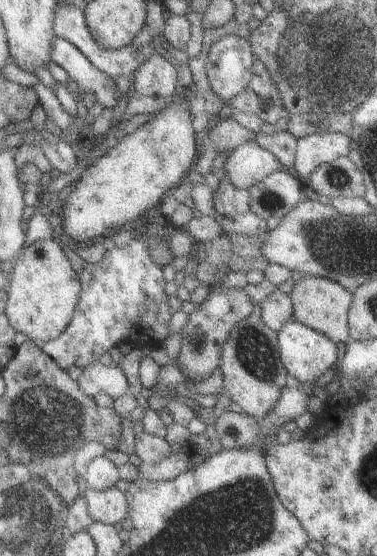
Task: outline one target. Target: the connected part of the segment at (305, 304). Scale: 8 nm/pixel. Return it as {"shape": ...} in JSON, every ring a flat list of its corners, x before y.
{"shape":[[304,275,289,293,291,300,291,319,303,324,320,334,327,336,332,342,344,347,347,341,347,312,352,300,352,292,333,280]]}

